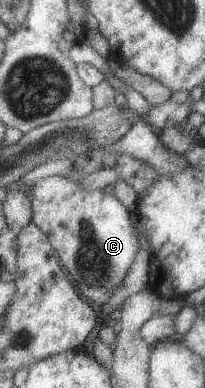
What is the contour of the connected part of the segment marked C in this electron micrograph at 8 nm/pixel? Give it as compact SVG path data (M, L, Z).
M45 176L26 189L32 210L31 223L47 238L78 294L101 307L114 295L131 266L139 244L123 204L102 190L85 190L65 176Z

